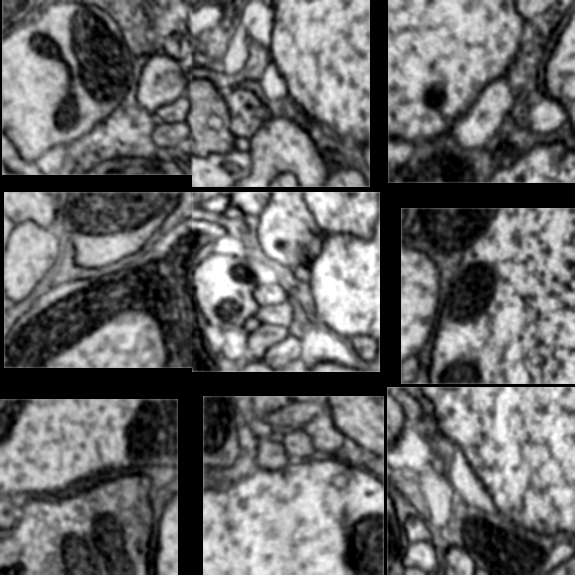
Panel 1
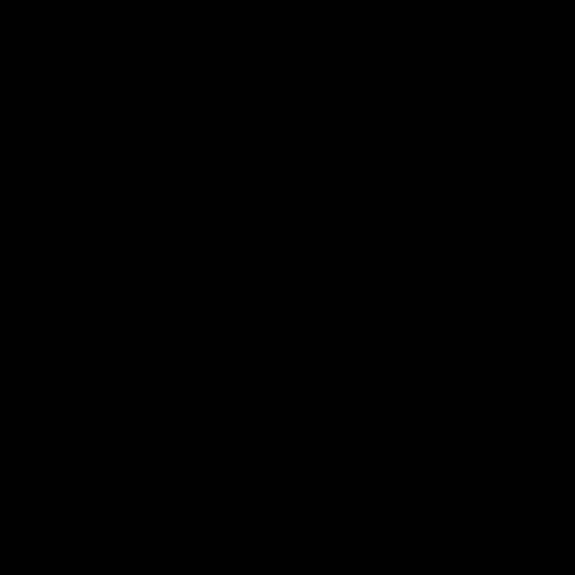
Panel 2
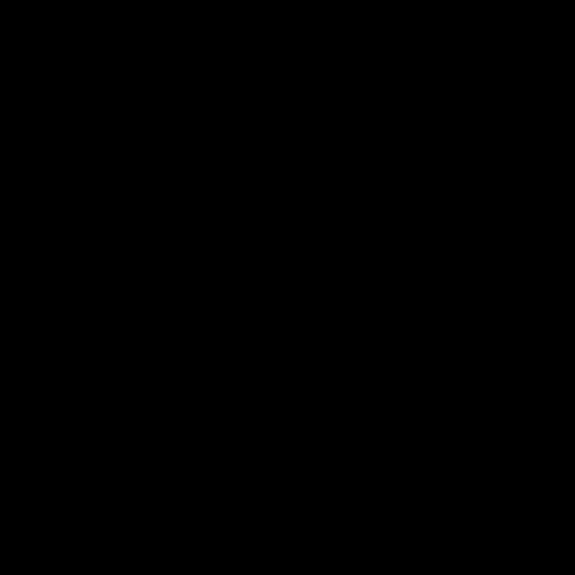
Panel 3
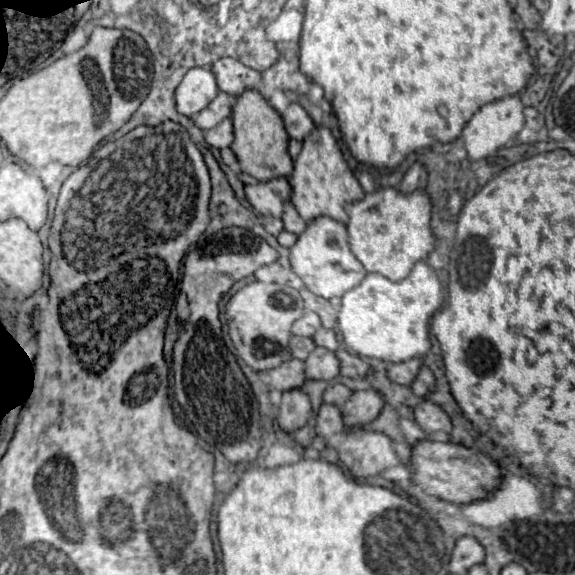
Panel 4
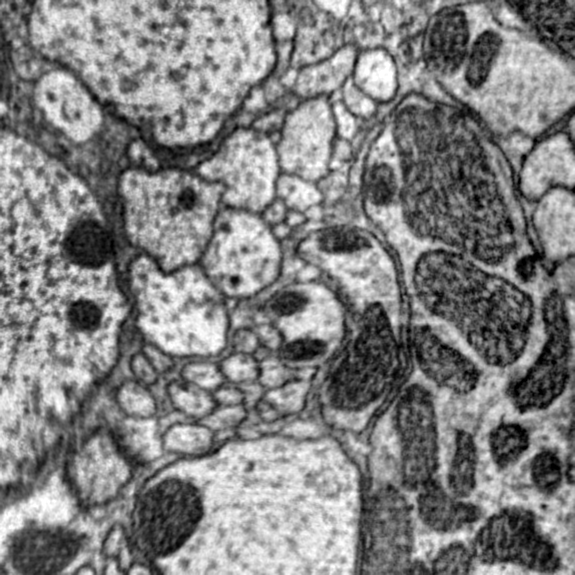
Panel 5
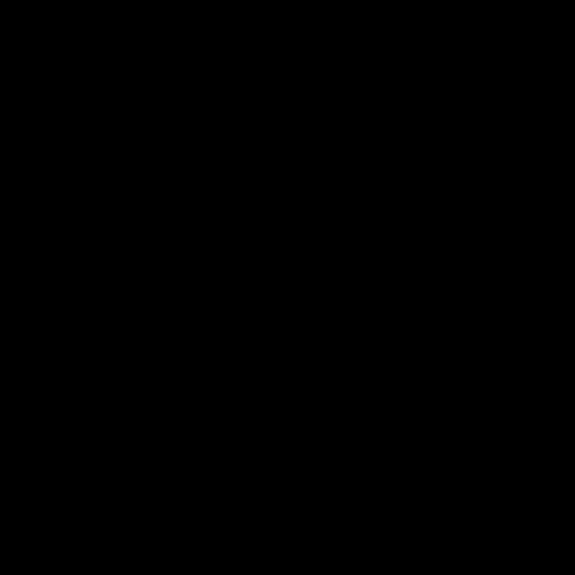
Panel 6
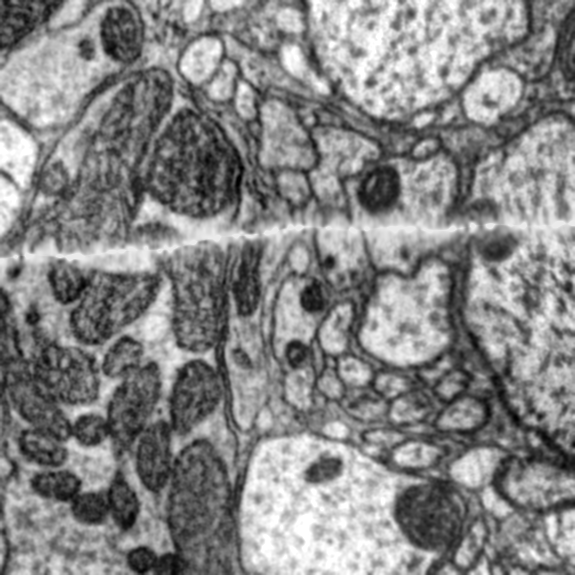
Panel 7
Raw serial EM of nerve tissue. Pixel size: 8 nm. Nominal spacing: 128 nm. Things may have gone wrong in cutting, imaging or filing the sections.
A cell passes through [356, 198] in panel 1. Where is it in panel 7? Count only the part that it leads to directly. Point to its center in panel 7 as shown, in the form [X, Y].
[394, 206]

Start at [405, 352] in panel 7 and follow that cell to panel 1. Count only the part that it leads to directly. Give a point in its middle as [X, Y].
[362, 289]

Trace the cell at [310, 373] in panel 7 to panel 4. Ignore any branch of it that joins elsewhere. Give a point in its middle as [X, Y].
[295, 410]

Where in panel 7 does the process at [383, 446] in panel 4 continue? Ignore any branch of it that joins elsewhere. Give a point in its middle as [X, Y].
[416, 456]

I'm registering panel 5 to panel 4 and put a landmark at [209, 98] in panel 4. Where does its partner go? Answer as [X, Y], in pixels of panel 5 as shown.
[370, 86]

